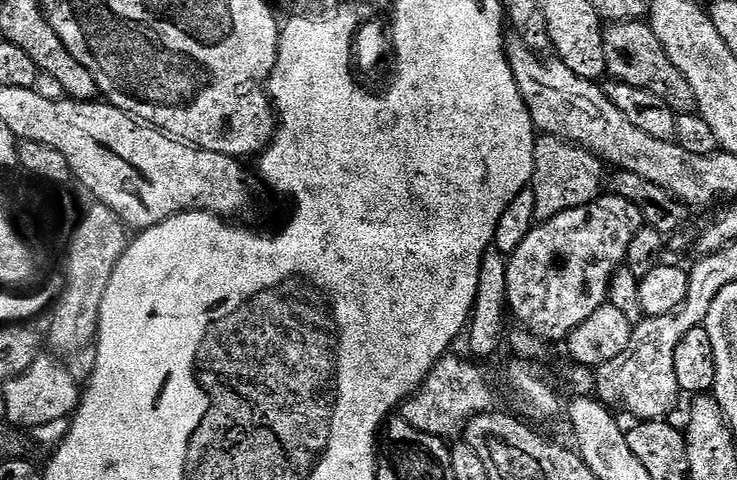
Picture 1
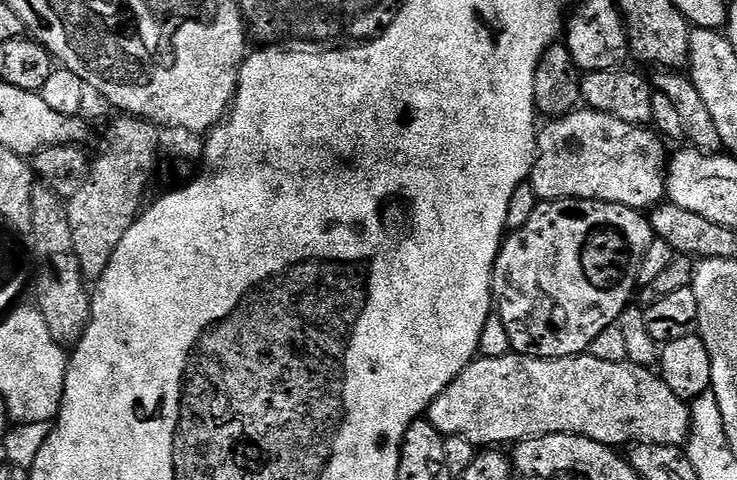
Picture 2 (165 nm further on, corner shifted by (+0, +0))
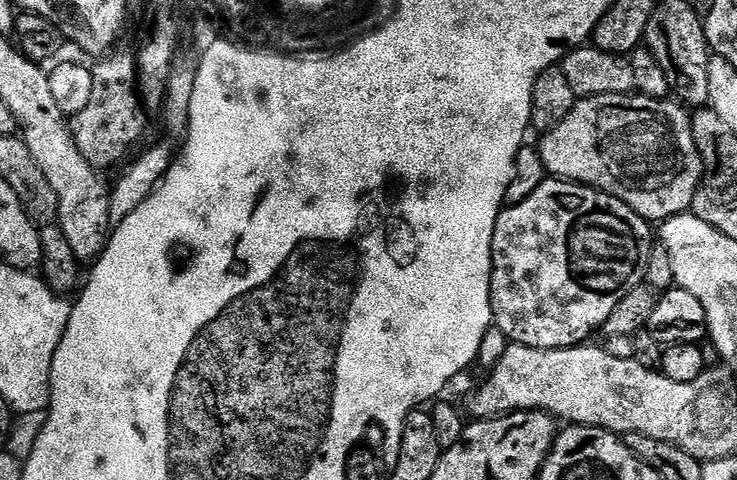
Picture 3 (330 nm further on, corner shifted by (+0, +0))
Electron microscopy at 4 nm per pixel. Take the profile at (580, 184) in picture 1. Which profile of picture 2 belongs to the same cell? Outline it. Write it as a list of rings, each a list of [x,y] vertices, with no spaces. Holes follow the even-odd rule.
[[[587,106],[545,124],[536,138],[536,161],[530,177],[537,201],[605,200],[650,210],[665,199],[670,148],[651,127],[627,124]]]

